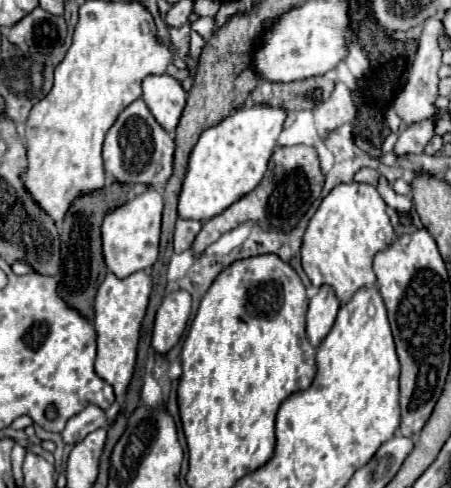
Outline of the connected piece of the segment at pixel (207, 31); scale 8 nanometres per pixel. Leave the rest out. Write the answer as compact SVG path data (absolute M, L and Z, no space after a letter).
M201 17L201 19L197 19L191 27L193 27L193 31L197 31L201 37L209 39L209 35L213 35L217 23L215 23L215 17Z

